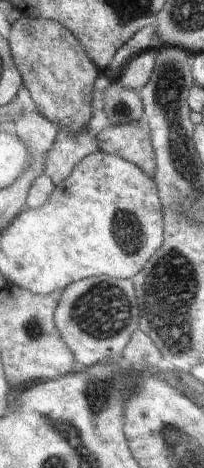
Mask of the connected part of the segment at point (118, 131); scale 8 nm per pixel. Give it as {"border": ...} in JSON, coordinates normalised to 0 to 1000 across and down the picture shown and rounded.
{"border":[[[681,263],[632,267],[529,267],[466,291],[485,321],[583,335],[672,353],[721,378],[750,382],[765,363],[740,293],[701,280]]]}

